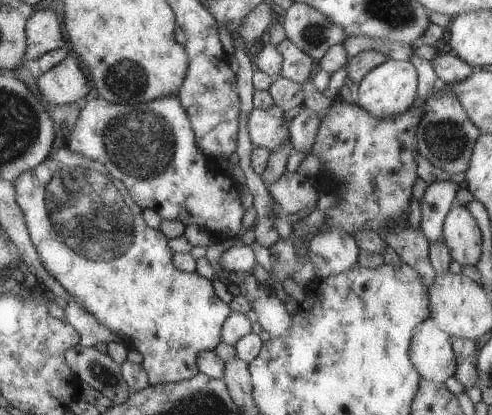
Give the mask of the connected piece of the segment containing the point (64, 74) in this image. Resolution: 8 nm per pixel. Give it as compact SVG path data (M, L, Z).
M71 55L34 79L41 99L49 105L75 103L91 92L90 80L87 80L78 60Z

